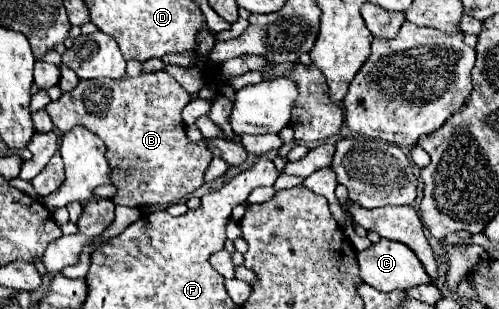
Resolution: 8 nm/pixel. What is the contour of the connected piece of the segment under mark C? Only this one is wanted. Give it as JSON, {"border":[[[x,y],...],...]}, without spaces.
{"border":[[[380,238],[380,242],[376,242],[370,248],[358,252],[356,262],[358,262],[358,268],[360,268],[360,280],[370,284],[372,288],[376,288],[380,292],[406,290],[406,288],[420,286],[420,284],[430,284],[428,274],[424,272],[424,266],[416,258],[416,254],[400,242],[390,242],[390,240]]]}

